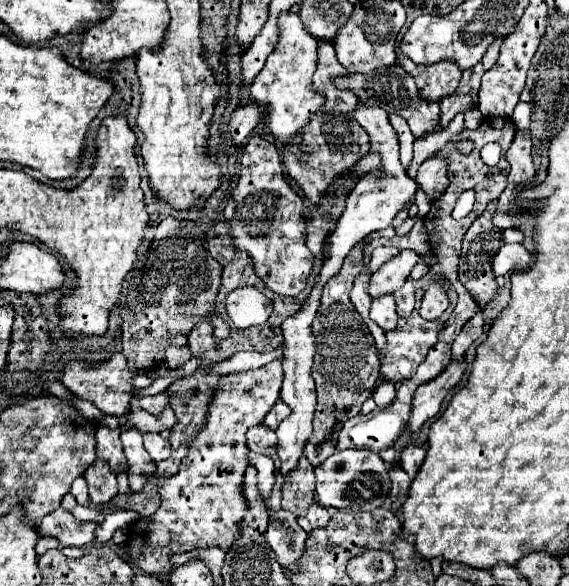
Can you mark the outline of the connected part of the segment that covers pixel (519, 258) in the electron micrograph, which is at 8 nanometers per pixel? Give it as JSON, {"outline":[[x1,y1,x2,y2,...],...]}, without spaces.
{"outline":[[521,243,503,245,491,261,495,275,511,275,515,271,523,271,525,267,529,267,529,253]]}

